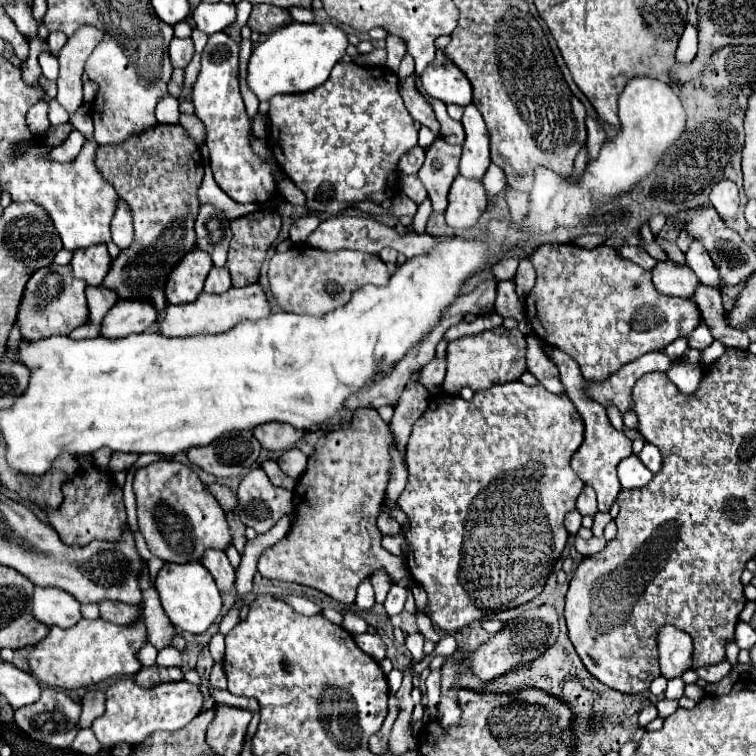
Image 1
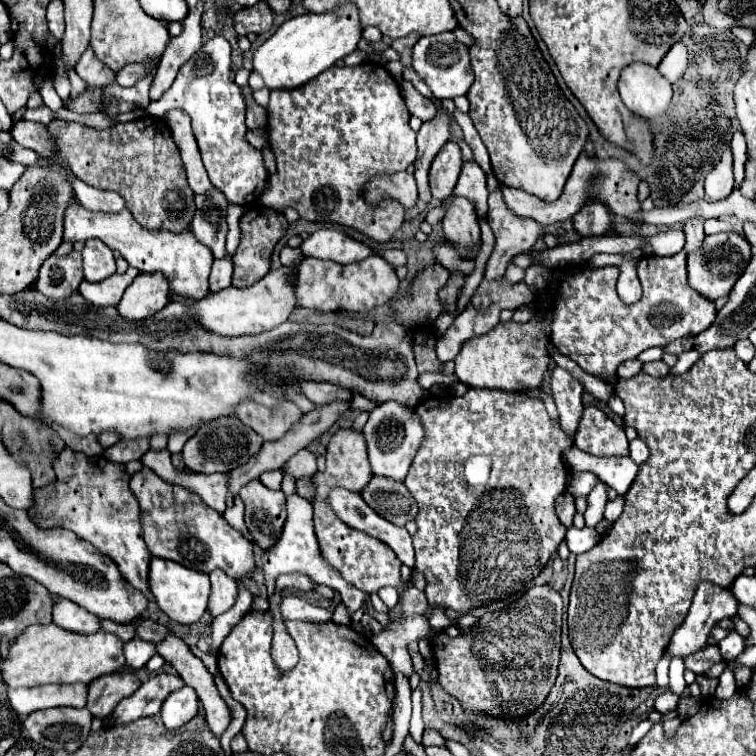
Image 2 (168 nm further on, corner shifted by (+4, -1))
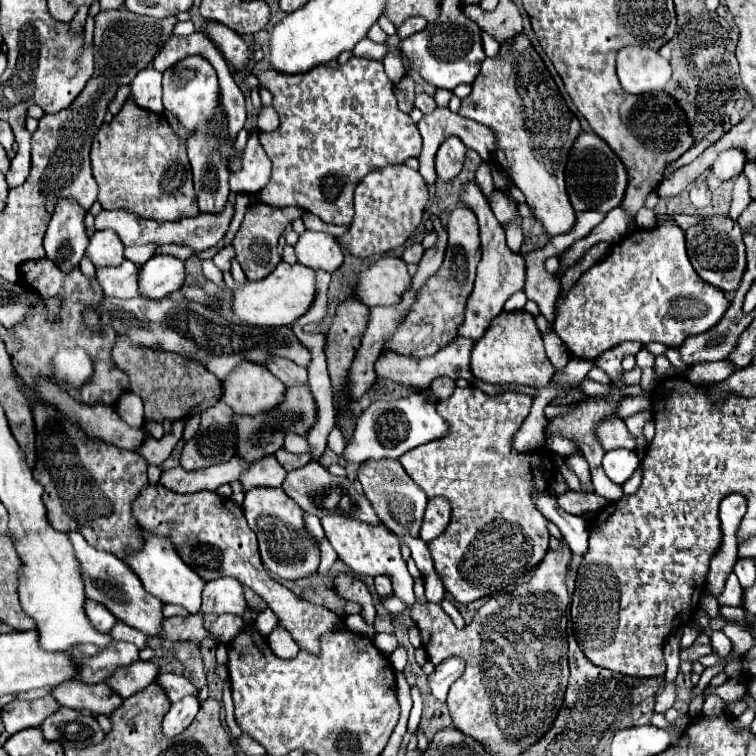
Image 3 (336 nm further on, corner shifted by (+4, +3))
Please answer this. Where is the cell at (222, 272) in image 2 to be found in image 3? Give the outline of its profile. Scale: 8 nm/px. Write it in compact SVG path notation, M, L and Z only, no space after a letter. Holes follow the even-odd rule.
M225 246L225 248L221 248L221 250L215 254L213 262L215 262L215 266L217 266L221 272L227 272L227 270L231 268L231 260L233 260L233 258L235 258L233 246Z

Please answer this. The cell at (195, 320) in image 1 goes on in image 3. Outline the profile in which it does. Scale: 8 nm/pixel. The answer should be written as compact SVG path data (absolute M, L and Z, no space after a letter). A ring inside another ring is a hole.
M281 262L267 278L259 282L247 282L245 286L235 284L229 271L223 273L223 280L233 292L233 312L239 320L255 324L255 326L289 326L297 318L301 318L313 304L317 292L315 272L303 264L287 264Z

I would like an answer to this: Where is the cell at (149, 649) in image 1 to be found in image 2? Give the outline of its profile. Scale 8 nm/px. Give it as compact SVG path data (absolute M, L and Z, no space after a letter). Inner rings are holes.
M133 638L131 642L125 644L123 654L125 654L127 666L133 668L133 670L139 670L139 668L143 668L143 666L149 662L149 658L155 654L155 644L143 642L143 640L139 640L139 638Z

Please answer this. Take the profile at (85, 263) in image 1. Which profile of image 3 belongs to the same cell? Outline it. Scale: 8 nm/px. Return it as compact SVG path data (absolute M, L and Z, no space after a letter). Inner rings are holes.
M97 230L89 238L87 256L95 266L119 266L125 260L123 250L125 246L117 234L113 234L113 230Z

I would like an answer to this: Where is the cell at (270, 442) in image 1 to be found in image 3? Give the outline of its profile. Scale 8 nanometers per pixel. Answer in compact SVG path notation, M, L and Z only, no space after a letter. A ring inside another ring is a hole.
M243 362L223 382L221 400L227 406L231 406L233 412L237 412L237 414L257 414L261 410L269 410L269 408L277 406L281 402L283 394L285 394L285 384L281 384L279 378L275 378L273 374L269 374L269 370L265 366L257 366L257 362Z

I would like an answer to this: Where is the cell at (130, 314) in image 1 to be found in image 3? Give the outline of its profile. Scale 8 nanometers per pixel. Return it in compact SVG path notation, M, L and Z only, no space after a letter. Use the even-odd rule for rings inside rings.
M157 254L139 270L139 292L143 298L159 300L177 292L185 282L183 260L171 254Z

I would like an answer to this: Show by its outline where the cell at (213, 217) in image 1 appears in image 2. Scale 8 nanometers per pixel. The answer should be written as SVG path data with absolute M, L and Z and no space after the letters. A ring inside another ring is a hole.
M211 190L207 194L195 196L195 204L197 212L191 222L191 232L195 234L197 240L201 240L203 246L207 246L213 252L213 258L225 258L227 200L217 190Z

